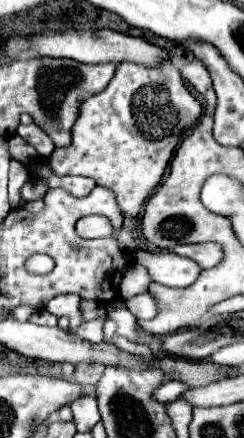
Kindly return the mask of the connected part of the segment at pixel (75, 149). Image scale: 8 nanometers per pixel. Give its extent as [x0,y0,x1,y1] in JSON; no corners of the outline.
[48,61,203,215]

